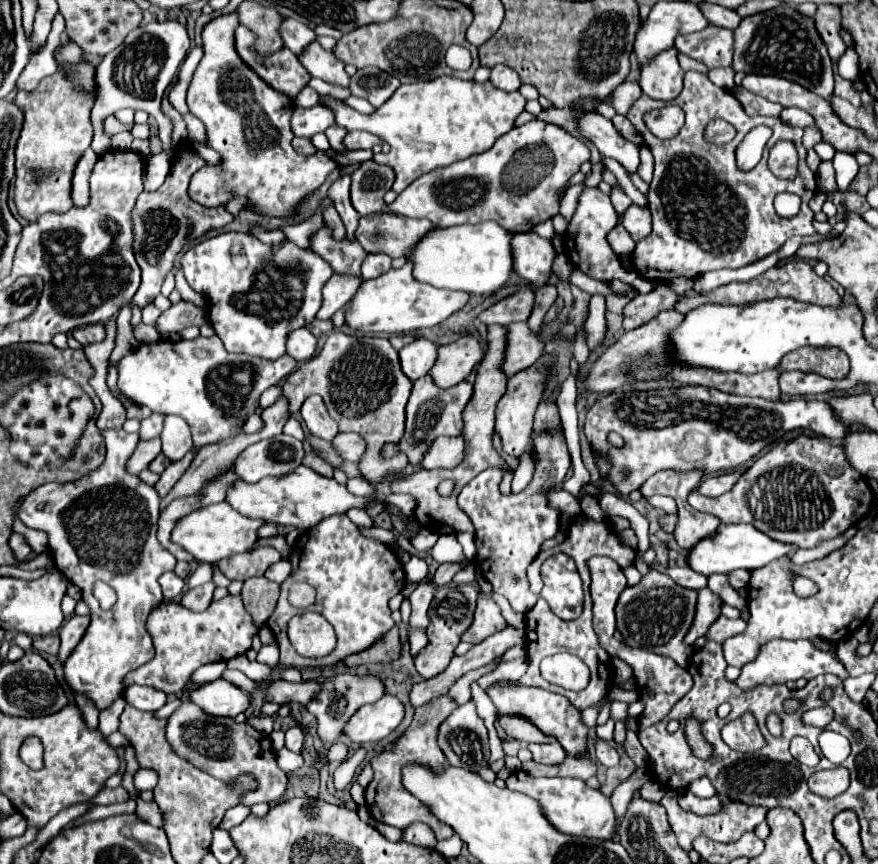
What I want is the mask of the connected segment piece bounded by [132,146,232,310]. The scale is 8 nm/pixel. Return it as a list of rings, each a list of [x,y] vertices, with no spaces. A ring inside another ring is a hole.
[[[182,146],[172,160],[172,168],[170,168],[166,182],[156,192],[142,192],[138,196],[136,208],[132,212],[132,220],[134,220],[134,252],[136,252],[136,260],[142,268],[142,284],[140,284],[138,292],[134,294],[132,304],[138,306],[140,310],[144,306],[152,304],[154,298],[160,294],[164,276],[174,268],[176,256],[188,246],[188,242],[200,238],[204,232],[208,232],[212,228],[222,228],[228,222],[232,222],[232,214],[228,214],[224,210],[224,206],[206,208],[202,204],[190,200],[190,196],[188,196],[190,178],[204,164],[206,162],[202,158],[198,158],[188,146]],[[188,222],[192,222],[192,226],[194,226],[190,238],[186,238]]]

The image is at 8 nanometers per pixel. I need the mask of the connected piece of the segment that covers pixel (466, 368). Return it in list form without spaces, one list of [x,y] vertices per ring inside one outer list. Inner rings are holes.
[[[464,336],[452,344],[438,346],[438,356],[428,376],[438,384],[438,388],[452,388],[466,380],[470,370],[484,358],[482,346],[476,338]]]

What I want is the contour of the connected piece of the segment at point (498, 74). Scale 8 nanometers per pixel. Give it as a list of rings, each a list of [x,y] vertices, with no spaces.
[[[498,64],[498,66],[492,68],[490,82],[494,84],[494,88],[500,88],[500,90],[504,90],[504,92],[514,92],[514,90],[518,90],[520,84],[522,84],[520,78],[518,78],[518,74],[516,74],[512,68],[502,66],[502,64]]]

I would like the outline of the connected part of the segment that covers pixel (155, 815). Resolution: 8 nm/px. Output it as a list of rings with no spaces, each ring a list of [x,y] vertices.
[[[140,798],[136,800],[138,808],[136,808],[136,814],[140,820],[152,824],[152,826],[162,826],[162,812],[160,808],[156,806],[156,802],[142,802]]]

